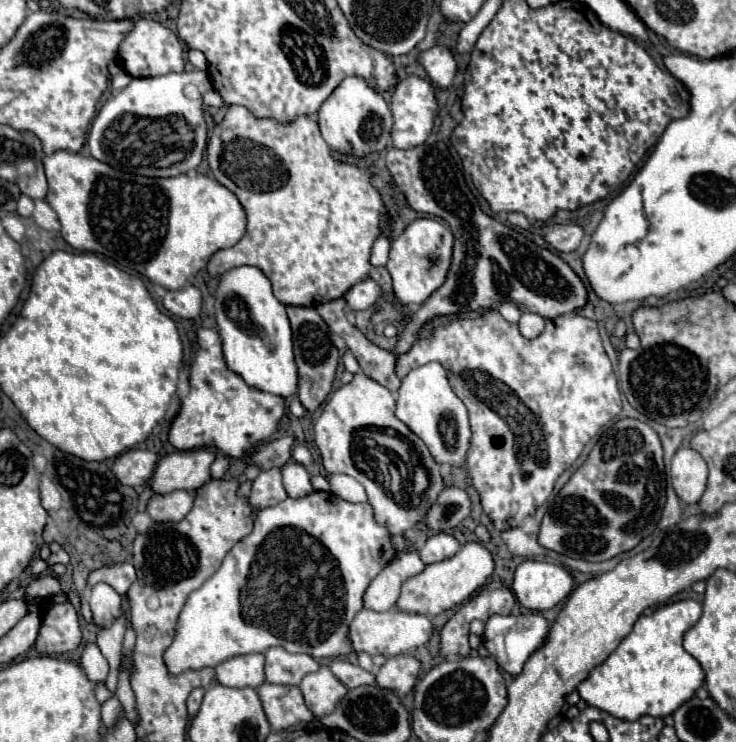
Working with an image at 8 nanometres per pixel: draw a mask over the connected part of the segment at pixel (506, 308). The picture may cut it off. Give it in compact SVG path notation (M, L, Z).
M502 303L502 305L498 307L498 313L500 313L506 321L510 321L510 323L518 323L518 319L520 319L520 315L522 315L514 303Z

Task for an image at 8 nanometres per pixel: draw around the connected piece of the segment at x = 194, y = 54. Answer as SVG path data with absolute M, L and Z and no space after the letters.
M190 49L190 51L188 51L188 61L190 61L198 71L206 71L206 69L208 69L206 57L204 57L200 51L196 51L196 49Z

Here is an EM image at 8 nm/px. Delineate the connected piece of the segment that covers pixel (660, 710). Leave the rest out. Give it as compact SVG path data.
M692 599L668 603L650 615L642 615L616 651L602 665L594 667L588 679L578 685L580 697L588 705L626 721L634 721L642 715L672 715L682 703L692 699L704 683L704 669L682 647L684 633L700 619L700 615L702 605Z

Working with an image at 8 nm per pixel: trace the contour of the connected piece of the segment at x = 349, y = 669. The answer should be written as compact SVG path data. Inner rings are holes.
M332 661L330 663L334 675L348 687L348 689L354 689L354 687L360 687L360 685L372 685L376 681L376 675L372 671L364 671L358 663L352 663L352 661Z

